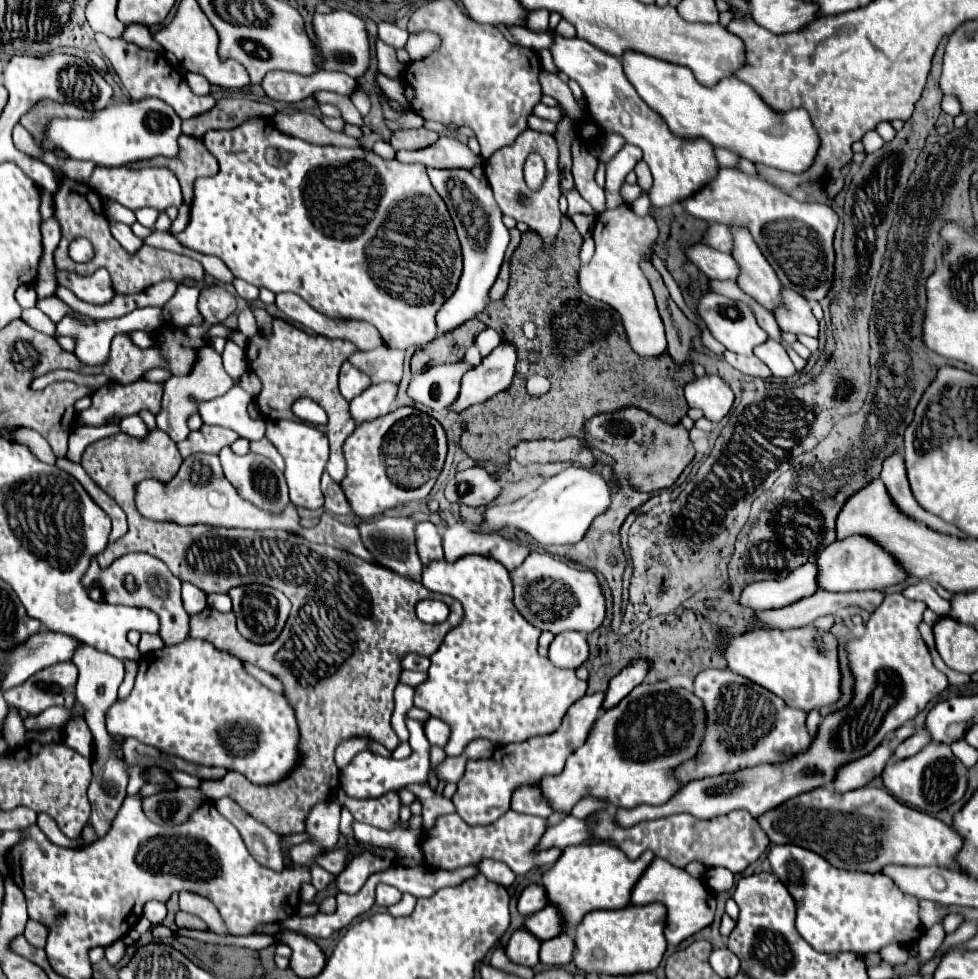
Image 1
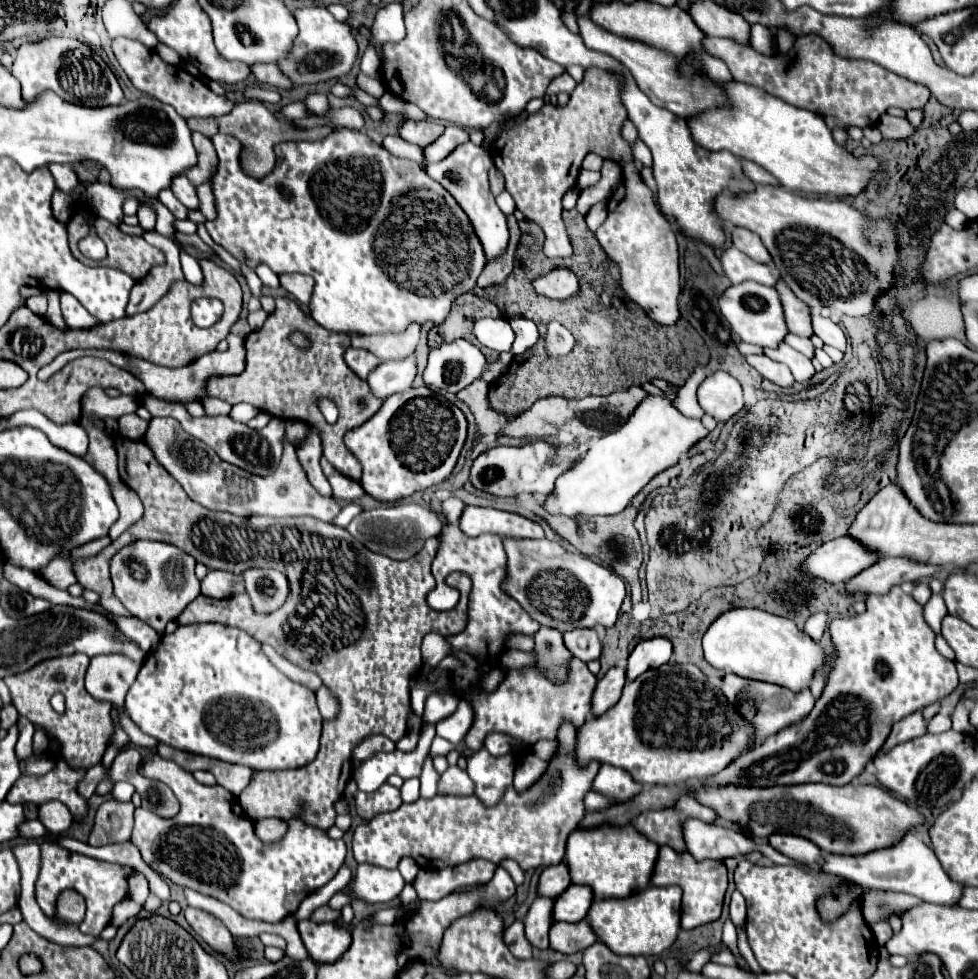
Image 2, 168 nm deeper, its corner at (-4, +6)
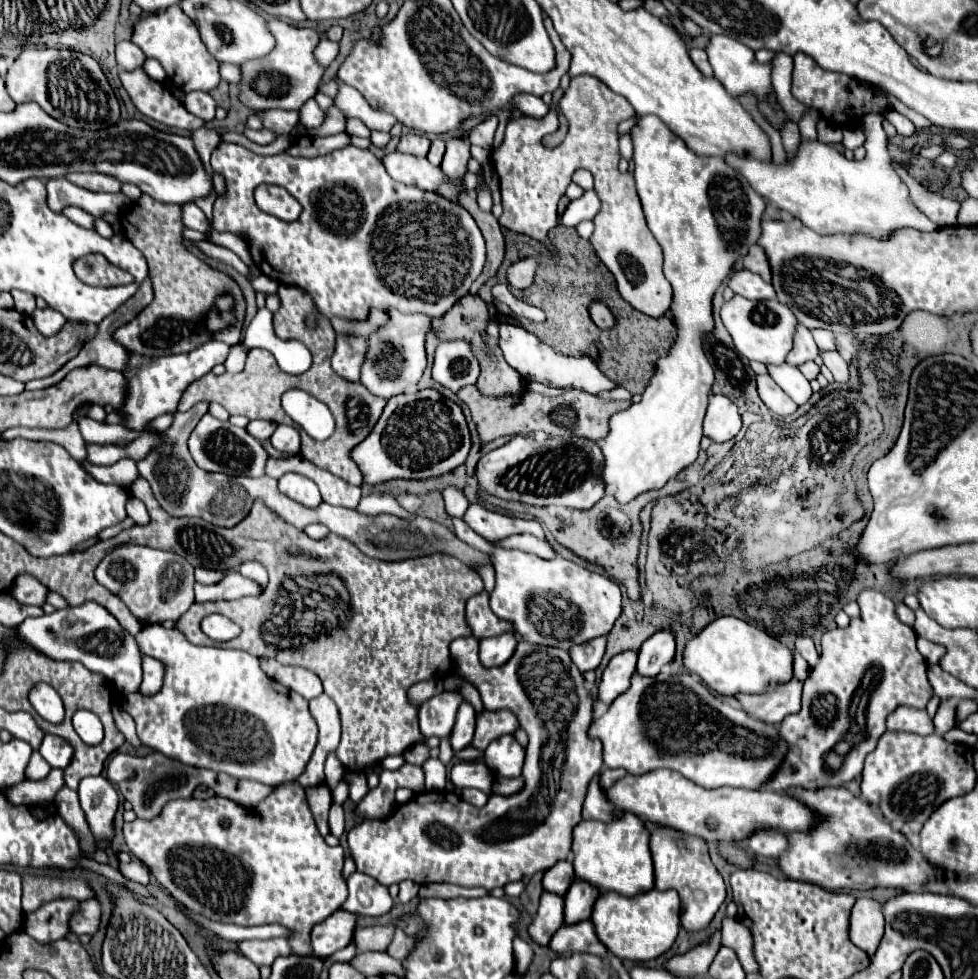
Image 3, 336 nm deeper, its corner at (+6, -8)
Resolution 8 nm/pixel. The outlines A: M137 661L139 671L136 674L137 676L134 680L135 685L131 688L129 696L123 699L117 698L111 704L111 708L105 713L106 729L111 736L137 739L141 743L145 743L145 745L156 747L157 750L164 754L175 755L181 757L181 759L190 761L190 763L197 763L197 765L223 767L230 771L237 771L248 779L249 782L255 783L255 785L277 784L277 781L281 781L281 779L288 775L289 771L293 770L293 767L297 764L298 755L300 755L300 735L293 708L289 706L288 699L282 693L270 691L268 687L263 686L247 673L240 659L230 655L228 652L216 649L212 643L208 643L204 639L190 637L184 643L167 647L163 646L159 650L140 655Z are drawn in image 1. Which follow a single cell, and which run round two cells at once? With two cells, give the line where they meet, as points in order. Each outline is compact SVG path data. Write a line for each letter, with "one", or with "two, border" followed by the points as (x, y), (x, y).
A: one

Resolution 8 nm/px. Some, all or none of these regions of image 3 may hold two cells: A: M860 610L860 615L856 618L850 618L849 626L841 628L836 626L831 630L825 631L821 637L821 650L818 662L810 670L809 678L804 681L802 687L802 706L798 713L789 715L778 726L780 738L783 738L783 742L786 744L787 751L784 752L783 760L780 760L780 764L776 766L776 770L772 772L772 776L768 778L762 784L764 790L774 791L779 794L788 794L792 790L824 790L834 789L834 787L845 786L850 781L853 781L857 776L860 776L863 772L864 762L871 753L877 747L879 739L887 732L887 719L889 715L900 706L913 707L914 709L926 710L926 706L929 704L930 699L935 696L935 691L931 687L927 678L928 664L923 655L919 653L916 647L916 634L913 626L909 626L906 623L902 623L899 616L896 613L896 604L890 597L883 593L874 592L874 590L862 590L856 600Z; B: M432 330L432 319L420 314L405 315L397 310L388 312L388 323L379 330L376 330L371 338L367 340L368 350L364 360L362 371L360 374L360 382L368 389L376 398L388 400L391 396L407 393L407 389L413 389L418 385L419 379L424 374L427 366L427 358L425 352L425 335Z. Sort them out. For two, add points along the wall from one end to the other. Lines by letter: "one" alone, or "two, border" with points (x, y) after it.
A: one
B: one

